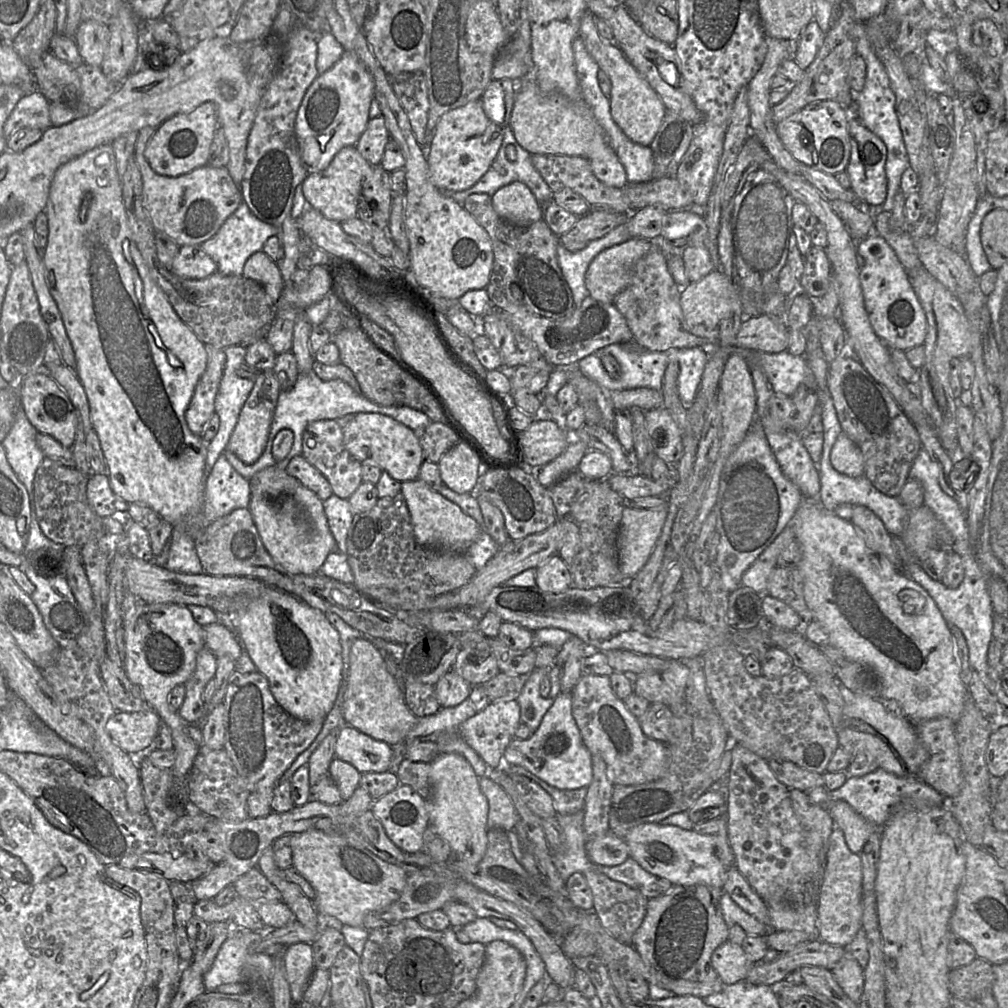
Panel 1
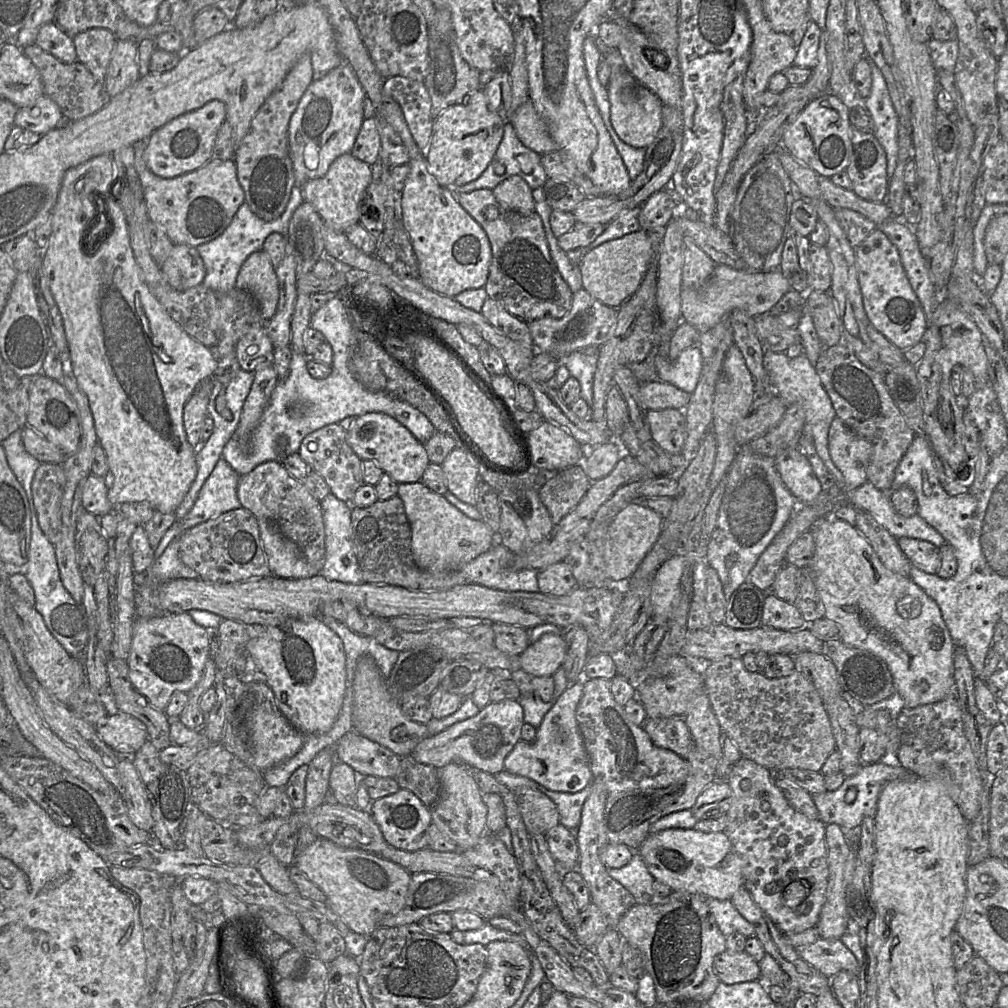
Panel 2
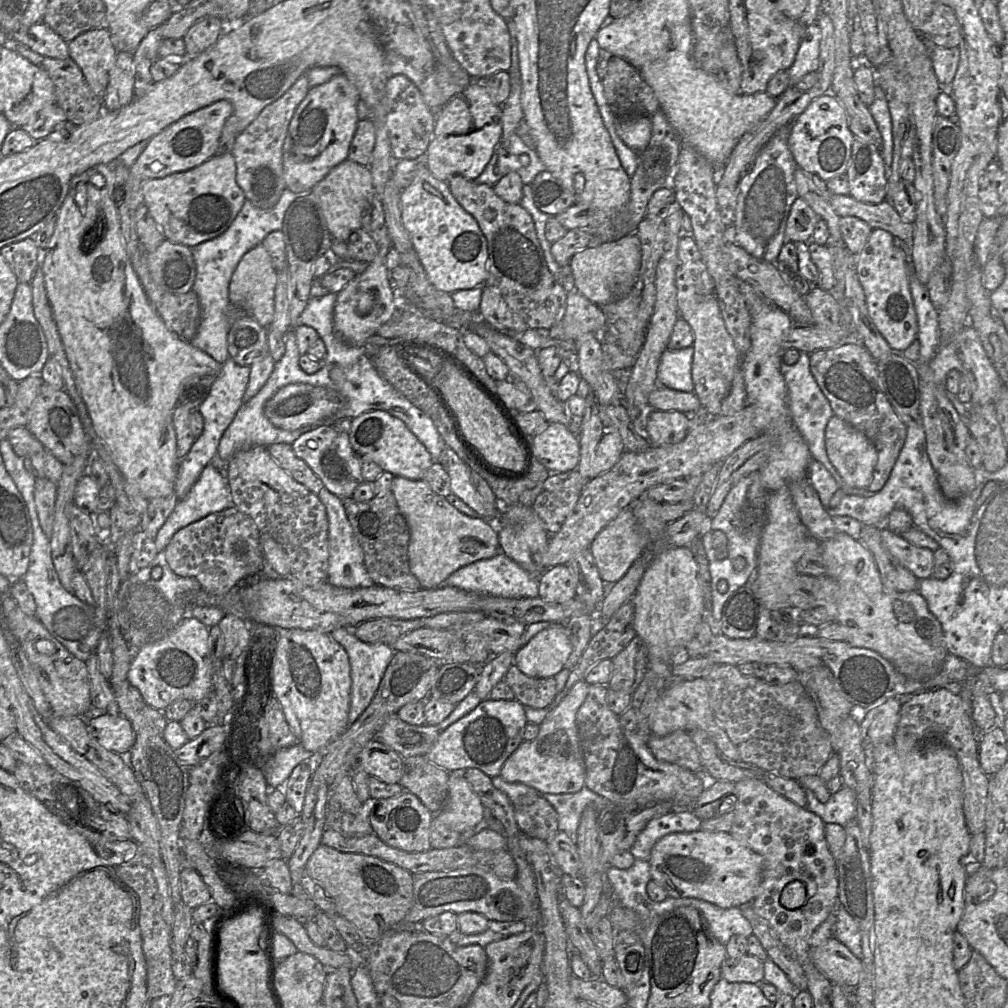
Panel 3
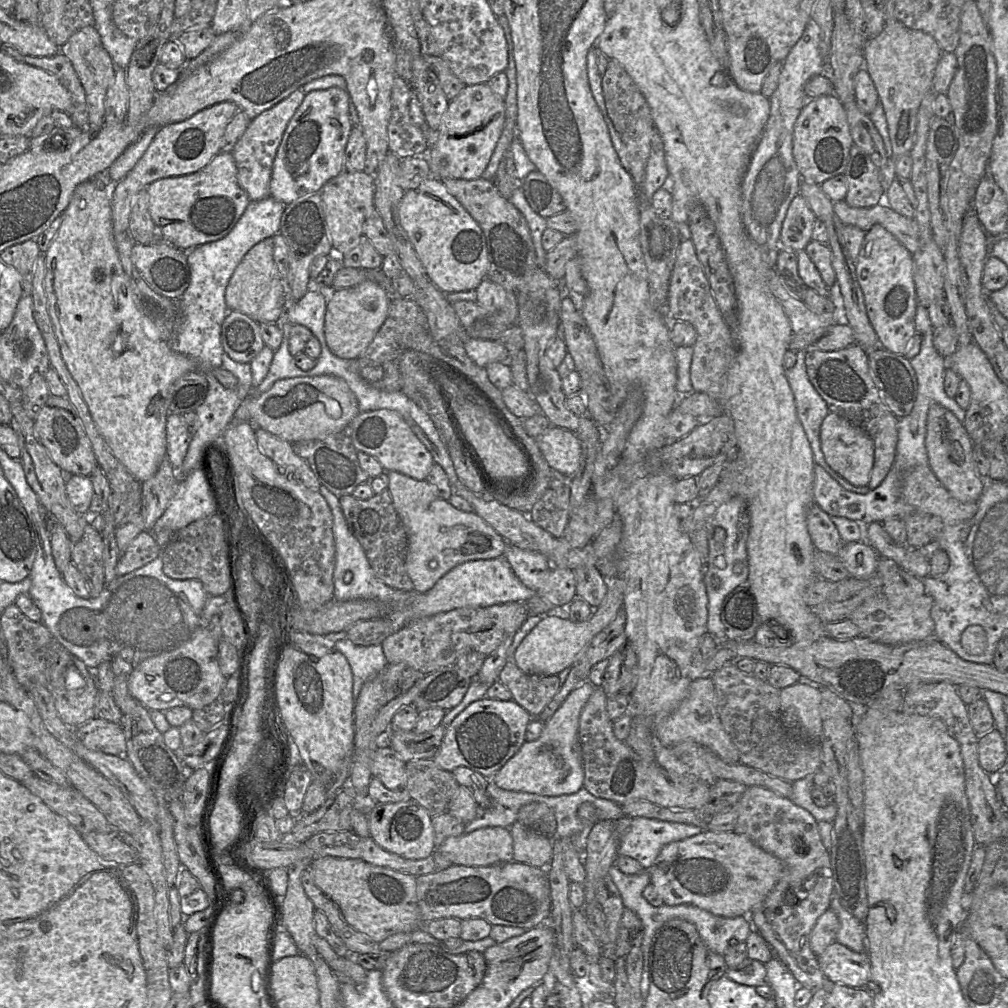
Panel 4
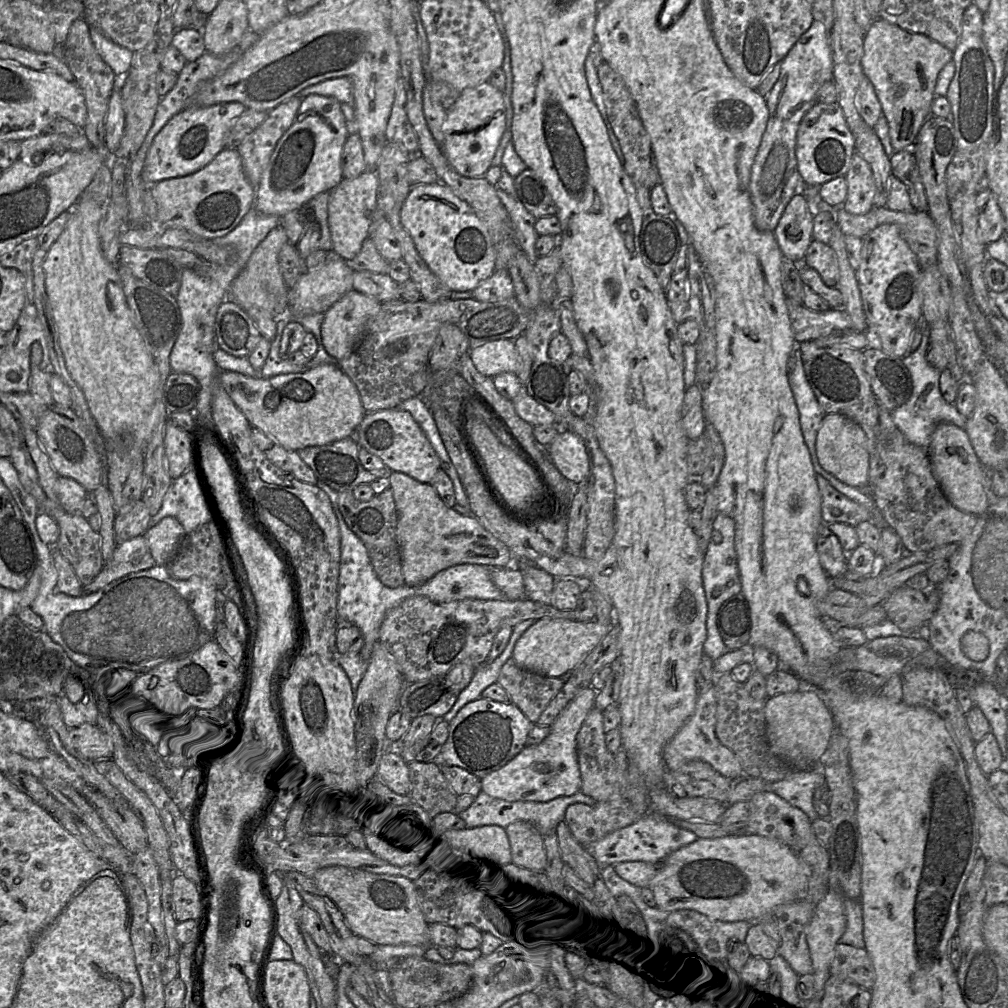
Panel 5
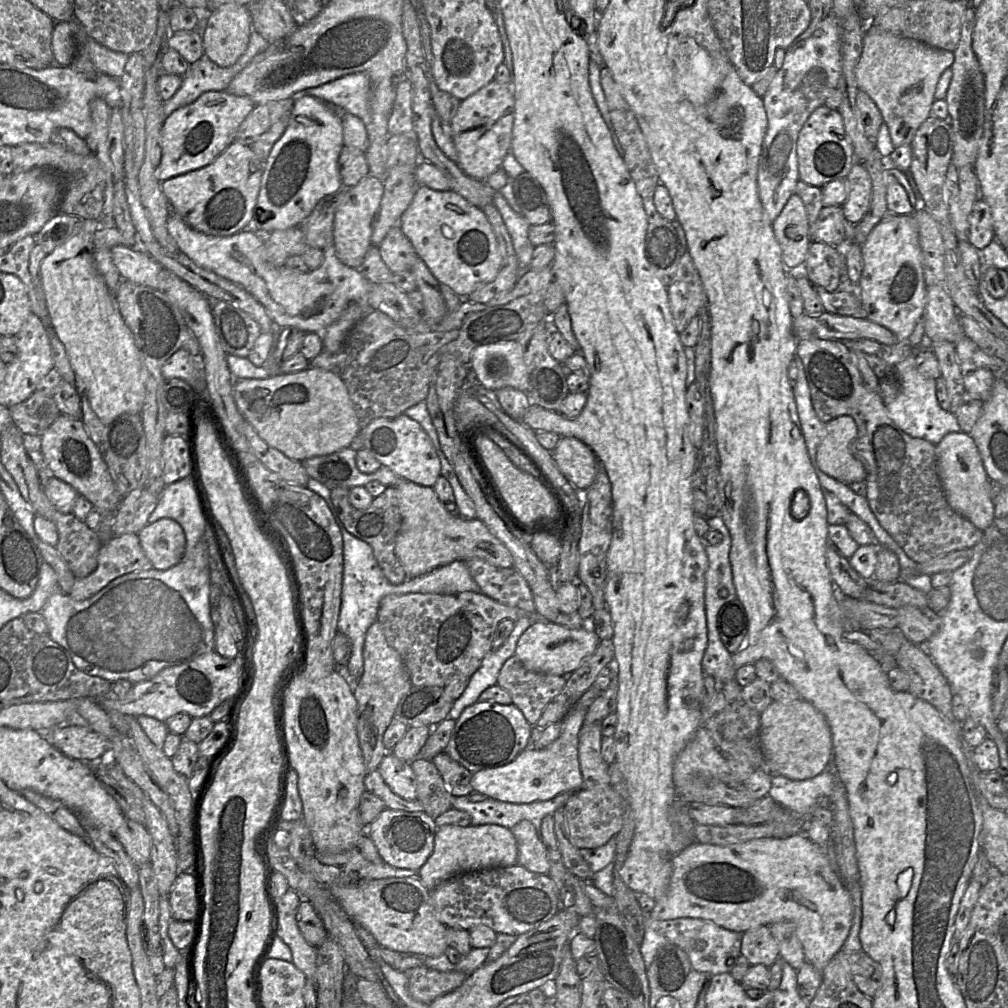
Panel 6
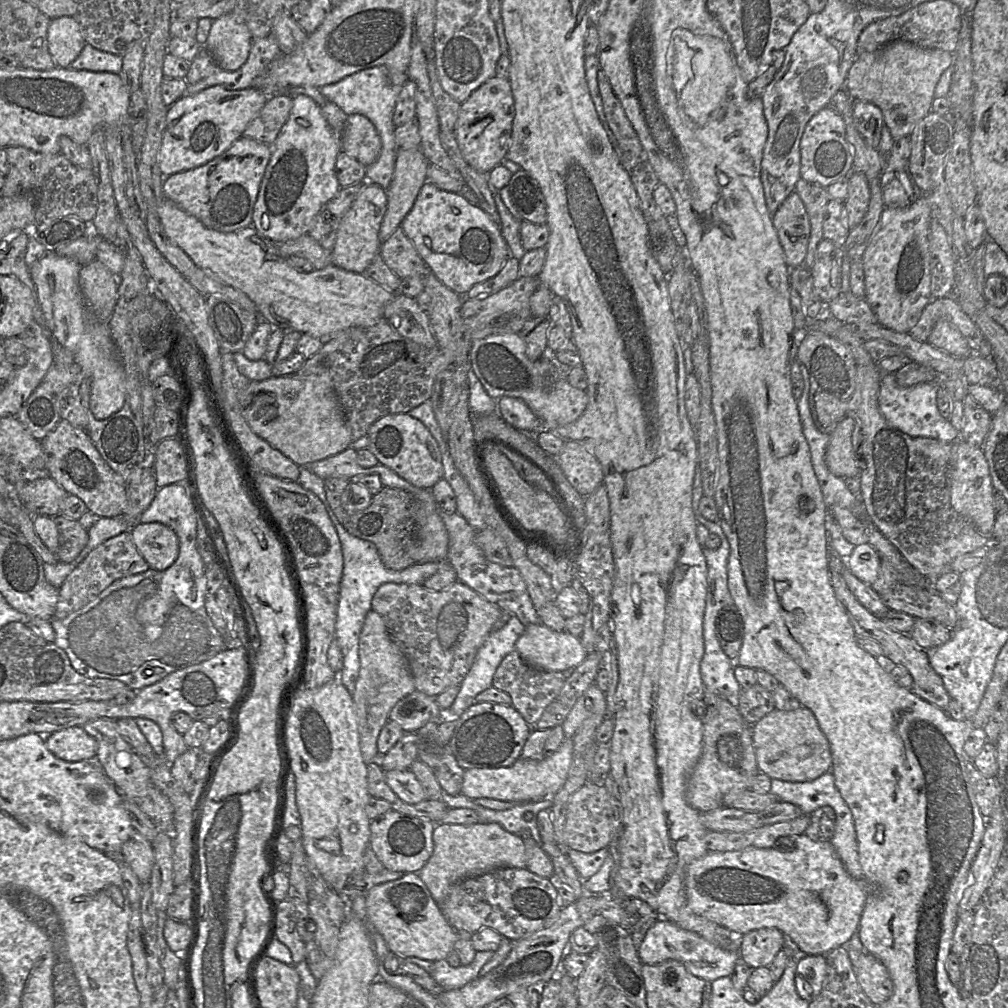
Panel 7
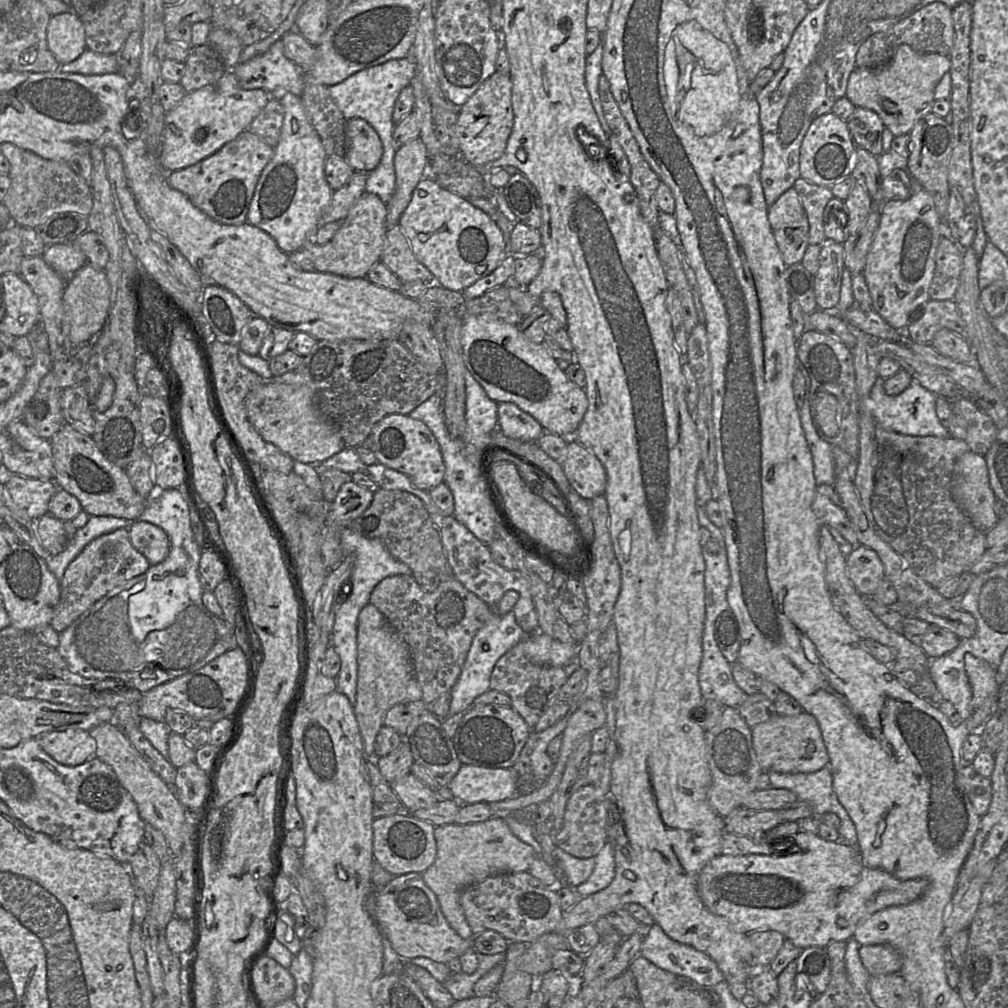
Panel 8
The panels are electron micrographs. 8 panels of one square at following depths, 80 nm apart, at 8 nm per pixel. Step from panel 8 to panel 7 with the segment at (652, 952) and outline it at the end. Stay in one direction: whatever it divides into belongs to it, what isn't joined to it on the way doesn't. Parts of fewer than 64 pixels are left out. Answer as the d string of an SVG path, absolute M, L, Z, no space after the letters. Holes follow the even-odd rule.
M659 918L648 929L637 950L643 964L655 965L666 960L676 960L681 962L692 975L711 983L720 977L731 976L733 972L735 963L740 957L739 937L734 936L731 933L725 936L734 946L719 946L695 932L682 929L667 919Z

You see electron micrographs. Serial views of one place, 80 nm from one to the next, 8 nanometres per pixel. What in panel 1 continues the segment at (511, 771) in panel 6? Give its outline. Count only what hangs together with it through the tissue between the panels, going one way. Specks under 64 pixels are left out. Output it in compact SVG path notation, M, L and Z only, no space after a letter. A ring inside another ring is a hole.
M571 692L561 693L556 698L552 707L543 717L539 728L529 739L521 740L513 738L511 740L504 752L503 764L521 766L547 782L549 785L561 790L588 788L593 779L592 755L585 746L580 730L572 715Z

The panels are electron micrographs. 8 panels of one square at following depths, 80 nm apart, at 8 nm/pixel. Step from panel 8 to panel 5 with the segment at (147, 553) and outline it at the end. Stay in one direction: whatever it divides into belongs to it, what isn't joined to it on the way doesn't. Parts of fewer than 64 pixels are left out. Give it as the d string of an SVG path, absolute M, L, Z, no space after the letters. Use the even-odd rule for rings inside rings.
M165 517L143 534L156 565L167 566L178 554L186 532L174 517Z

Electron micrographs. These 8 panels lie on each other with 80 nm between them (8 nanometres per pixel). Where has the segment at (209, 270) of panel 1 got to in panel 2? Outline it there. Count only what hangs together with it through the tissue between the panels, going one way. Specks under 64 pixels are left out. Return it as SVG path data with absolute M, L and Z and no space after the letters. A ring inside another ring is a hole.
M174 244L160 269L168 283L178 291L184 291L203 282L205 266L196 247Z

